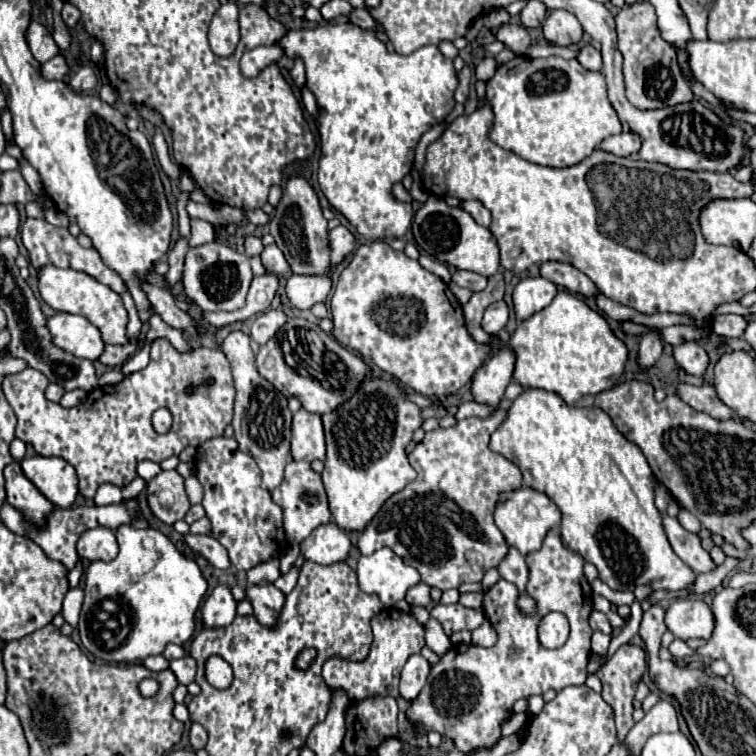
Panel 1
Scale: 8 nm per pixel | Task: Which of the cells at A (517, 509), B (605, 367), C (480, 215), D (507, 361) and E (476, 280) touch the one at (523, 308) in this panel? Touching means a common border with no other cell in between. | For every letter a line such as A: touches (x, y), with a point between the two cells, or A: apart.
A: apart
B: touches (540, 309)
C: apart
D: apart
E: apart

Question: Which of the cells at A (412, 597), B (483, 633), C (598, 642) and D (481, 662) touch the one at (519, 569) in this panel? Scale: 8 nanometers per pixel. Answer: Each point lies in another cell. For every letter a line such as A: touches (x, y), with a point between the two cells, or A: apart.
A: apart
B: apart
C: apart
D: touches (528, 570)

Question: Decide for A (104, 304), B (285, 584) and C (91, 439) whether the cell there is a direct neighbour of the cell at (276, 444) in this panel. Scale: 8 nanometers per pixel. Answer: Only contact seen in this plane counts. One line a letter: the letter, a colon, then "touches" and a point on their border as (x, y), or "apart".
A: apart
B: apart
C: touches (232, 379)

